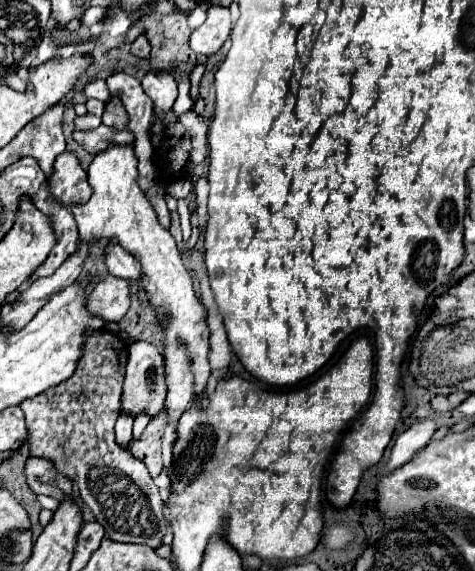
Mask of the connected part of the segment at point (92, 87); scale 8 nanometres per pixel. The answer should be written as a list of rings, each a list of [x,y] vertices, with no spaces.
[[[105,80],[89,82],[87,88],[85,88],[85,96],[87,96],[87,98],[97,98],[97,100],[101,100],[101,102],[105,102],[105,104],[111,100],[111,94],[109,94],[109,90],[107,90]]]

